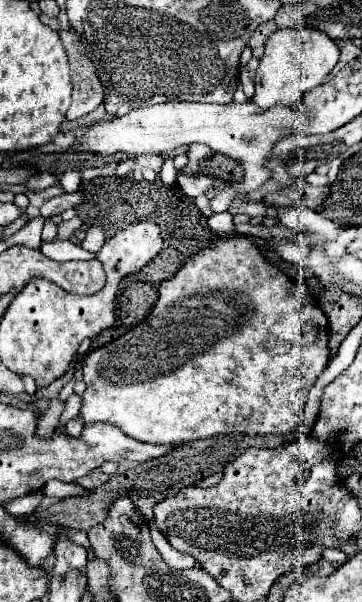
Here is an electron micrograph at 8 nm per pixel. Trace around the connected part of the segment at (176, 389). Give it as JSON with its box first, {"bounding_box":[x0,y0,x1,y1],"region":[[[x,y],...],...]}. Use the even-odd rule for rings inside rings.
{"bounding_box":[79,237,329,445],"region":[[[243,237],[219,239],[209,247],[201,249],[195,257],[185,263],[185,269],[179,269],[171,279],[163,281],[159,287],[159,299],[153,311],[139,327],[133,327],[123,337],[111,341],[109,345],[95,349],[83,359],[83,377],[87,389],[83,393],[83,403],[79,409],[79,417],[85,425],[89,423],[109,423],[119,427],[127,437],[153,445],[183,445],[189,441],[209,439],[217,433],[245,433],[245,435],[289,435],[299,425],[299,417],[305,409],[309,387],[321,375],[329,361],[327,349],[327,317],[323,311],[311,301],[310,291],[305,281],[295,280],[269,265],[259,249]]]}

